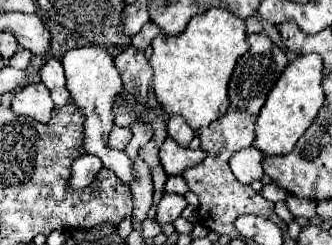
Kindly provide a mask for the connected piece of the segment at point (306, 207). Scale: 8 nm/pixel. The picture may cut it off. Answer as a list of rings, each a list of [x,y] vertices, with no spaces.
[[[290,195],[286,199],[288,203],[288,209],[294,217],[306,217],[306,219],[312,219],[316,215],[316,201],[312,199],[298,199],[294,195]]]

